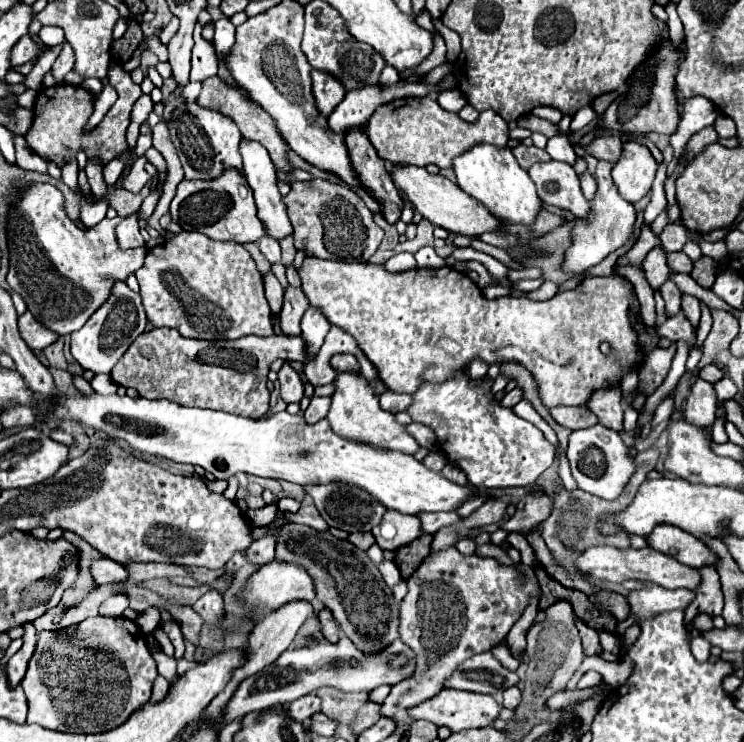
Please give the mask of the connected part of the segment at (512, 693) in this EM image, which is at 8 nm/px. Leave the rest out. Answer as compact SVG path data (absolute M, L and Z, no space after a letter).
M510 688L510 690L506 690L506 692L504 692L502 706L504 706L504 708L508 708L510 712L514 712L514 710L518 708L520 700L522 700L522 696L520 696L520 690L518 690L518 688Z

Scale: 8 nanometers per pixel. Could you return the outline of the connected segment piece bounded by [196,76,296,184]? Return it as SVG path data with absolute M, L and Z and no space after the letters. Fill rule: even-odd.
M212 76L212 78L202 80L202 90L200 90L200 96L196 98L196 102L198 102L198 106L202 106L202 108L208 108L208 110L214 110L214 112L220 112L220 114L232 118L232 120L236 122L236 126L238 126L238 130L240 130L240 134L242 134L244 140L260 142L260 144L268 150L268 154L270 154L270 158L272 158L272 164L274 164L274 168L276 168L276 178L278 178L278 182L292 184L292 176L290 176L290 174L296 170L296 166L288 160L288 144L286 144L282 132L278 130L274 118L272 118L258 102L250 100L244 88L240 88L240 86L230 86L230 84L224 82L222 78Z

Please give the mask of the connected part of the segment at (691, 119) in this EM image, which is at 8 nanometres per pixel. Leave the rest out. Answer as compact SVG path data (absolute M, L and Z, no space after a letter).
M690 98L684 104L682 120L678 124L676 134L670 138L670 144L674 150L673 160L667 168L667 176L674 171L680 157L685 151L686 144L696 132L700 132L706 126L712 126L718 116L718 110L710 108L706 98Z

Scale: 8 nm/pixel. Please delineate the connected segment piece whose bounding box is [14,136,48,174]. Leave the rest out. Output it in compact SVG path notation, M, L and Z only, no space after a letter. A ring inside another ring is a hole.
M14 136L16 142L16 164L22 170L34 170L40 174L48 172L48 164L42 162L42 158L38 158L38 154L30 154L30 150L26 150L26 142L22 142L24 136Z

